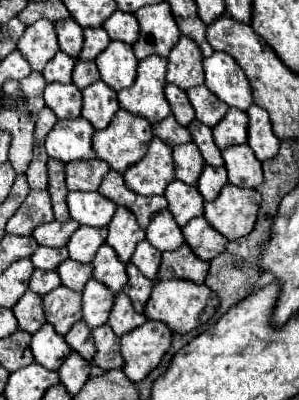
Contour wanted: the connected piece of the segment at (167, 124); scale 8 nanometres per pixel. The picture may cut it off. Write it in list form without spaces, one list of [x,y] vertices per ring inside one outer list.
[[[173,115],[165,117],[163,121],[159,121],[157,125],[153,125],[153,135],[159,137],[161,141],[165,141],[167,145],[181,145],[181,143],[187,143],[191,141],[191,135],[187,131],[187,127],[179,125]]]

